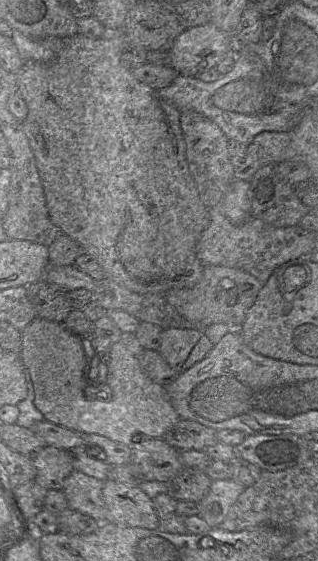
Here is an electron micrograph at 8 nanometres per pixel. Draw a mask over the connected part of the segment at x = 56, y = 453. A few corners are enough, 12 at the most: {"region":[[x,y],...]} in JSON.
{"region":[[46,445],[33,460],[36,482],[63,490],[74,471],[68,451]]}

